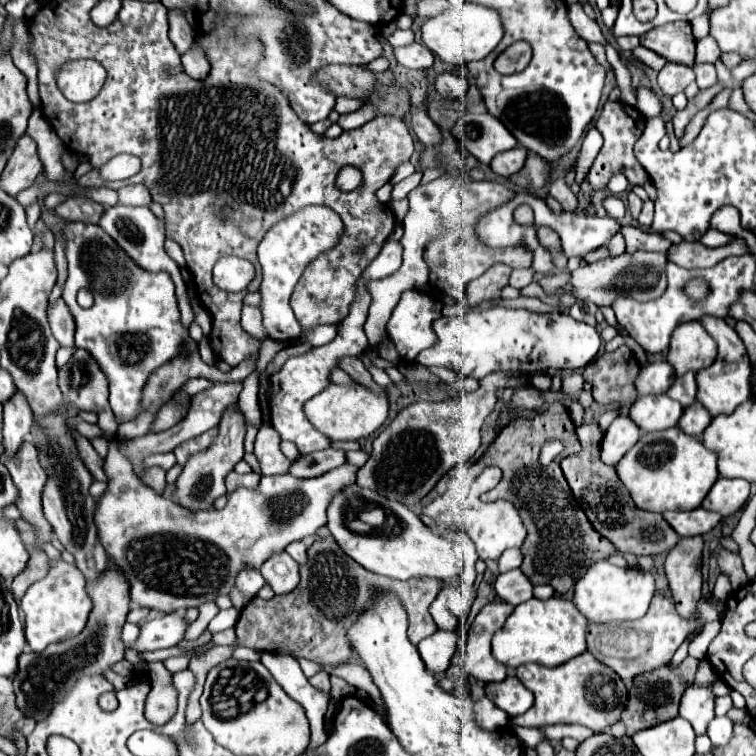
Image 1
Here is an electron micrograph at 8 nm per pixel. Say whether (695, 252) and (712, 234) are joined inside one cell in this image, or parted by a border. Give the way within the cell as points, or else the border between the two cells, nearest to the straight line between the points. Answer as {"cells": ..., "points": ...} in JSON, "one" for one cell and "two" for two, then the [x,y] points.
{"cells":"two","points":[[700,242],[704,246],[710,248],[717,248],[722,247],[723,245],[728,245],[731,241],[733,241],[733,239],[736,238]]}

